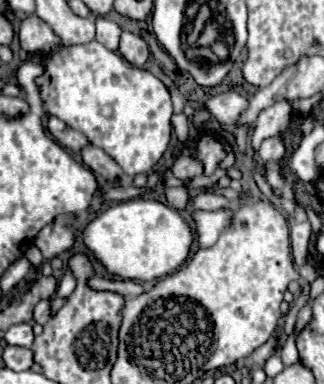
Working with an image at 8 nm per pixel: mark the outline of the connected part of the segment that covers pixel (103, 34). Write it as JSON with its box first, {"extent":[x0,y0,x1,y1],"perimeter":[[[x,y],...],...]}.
{"extent":[96,19,120,51],"perimeter":[[[96,19],[96,41],[100,41],[102,45],[106,45],[110,51],[118,51],[118,41],[120,41],[120,27],[114,21]]]}

